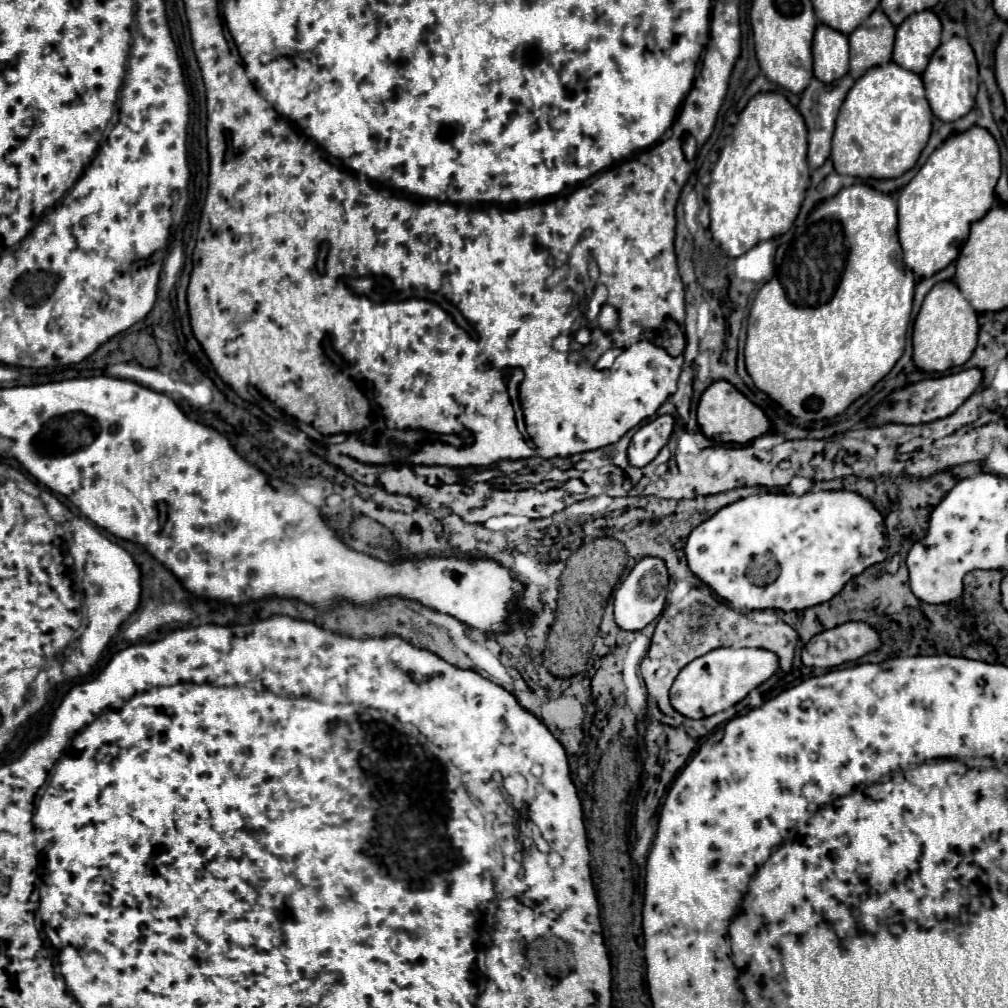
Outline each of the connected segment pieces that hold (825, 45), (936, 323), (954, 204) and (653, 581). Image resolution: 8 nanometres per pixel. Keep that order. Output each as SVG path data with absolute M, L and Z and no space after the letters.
M818 24L812 42L814 56L814 76L824 84L842 78L848 72L848 36Z
M950 280L934 284L926 294L922 308L914 322L912 346L914 346L914 364L924 372L944 372L954 366L962 366L974 352L978 338L978 312L962 296L958 286Z
M972 126L966 132L956 132L946 138L918 170L918 174L898 194L898 236L904 250L904 264L916 274L916 278L928 278L946 268L962 250L970 226L980 220L994 204L994 188L1002 172L1000 148L994 136L982 128Z
M654 556L642 558L632 568L628 578L620 584L620 588L616 590L616 596L614 596L616 624L624 630L642 630L662 612L664 602L666 602L666 594L668 594L668 568L666 568L666 564Z

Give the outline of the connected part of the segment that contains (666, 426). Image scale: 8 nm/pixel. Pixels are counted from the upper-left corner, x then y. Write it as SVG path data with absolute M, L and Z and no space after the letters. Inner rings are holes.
M664 414L658 416L656 420L644 424L632 438L630 446L628 446L628 460L632 466L646 466L648 462L652 462L658 452L662 450L662 446L670 440L674 430L674 416Z

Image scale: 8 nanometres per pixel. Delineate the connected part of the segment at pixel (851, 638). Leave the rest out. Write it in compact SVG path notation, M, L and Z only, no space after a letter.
M846 622L832 630L816 634L802 650L802 662L804 666L818 666L818 668L834 668L844 662L854 662L870 652L874 652L880 646L878 632L866 624L866 622Z

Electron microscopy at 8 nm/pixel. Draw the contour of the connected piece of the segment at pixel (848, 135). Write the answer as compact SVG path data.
M894 62L874 66L854 82L854 86L850 88L840 108L836 130L834 130L834 140L832 140L834 168L838 174L846 174L846 176L898 178L916 164L922 148L928 142L930 130L932 130L932 112L930 112L930 104L924 94L922 76L910 70L904 70L902 66Z

